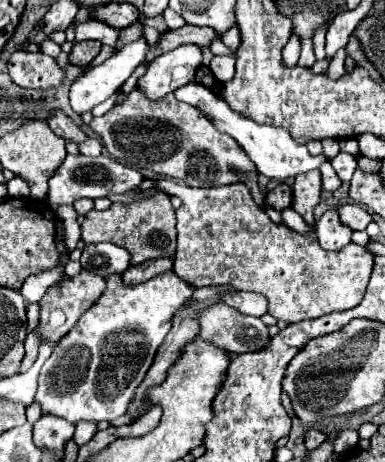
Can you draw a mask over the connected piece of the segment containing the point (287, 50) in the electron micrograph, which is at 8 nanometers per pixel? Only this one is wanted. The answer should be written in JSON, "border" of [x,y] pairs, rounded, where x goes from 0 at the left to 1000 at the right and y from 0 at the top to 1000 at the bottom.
{"border":[[[756,78],[751,91],[745,91],[745,100],[735,104],[735,143],[756,147],[756,143],[771,139],[771,130],[777,130],[777,100],[782,100],[777,82]]]}

